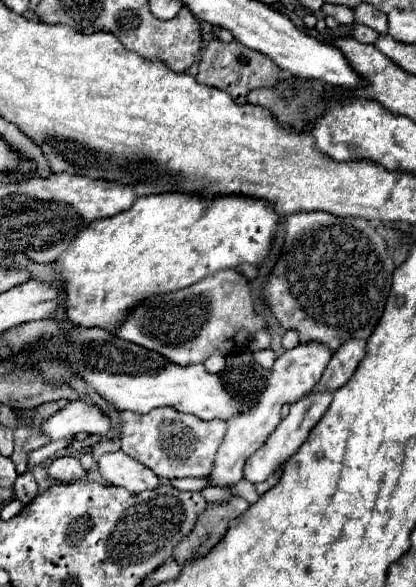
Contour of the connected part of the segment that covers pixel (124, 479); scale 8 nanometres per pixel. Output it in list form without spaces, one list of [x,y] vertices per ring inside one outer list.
[[[122,451],[102,455],[98,459],[98,467],[106,483],[124,487],[130,493],[140,493],[144,489],[154,489],[156,485],[160,485],[160,479],[150,469]]]

